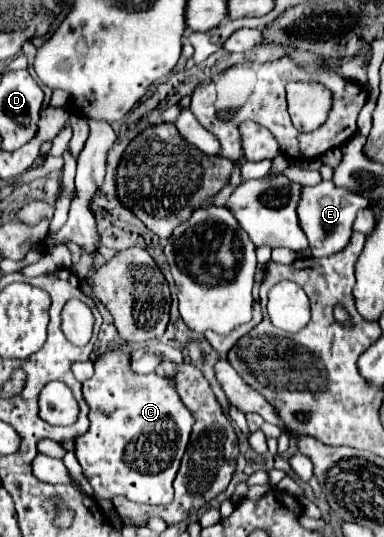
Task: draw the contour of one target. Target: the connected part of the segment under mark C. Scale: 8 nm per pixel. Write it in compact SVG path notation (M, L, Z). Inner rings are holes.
M110 348L94 360L94 376L82 384L82 392L90 406L90 428L86 434L76 436L74 454L84 470L86 480L94 490L92 496L96 500L112 500L114 496L126 496L132 502L144 504L172 502L172 482L190 442L190 432L196 424L194 416L174 390L174 384L156 374L136 374L130 366L130 352L122 348Z

